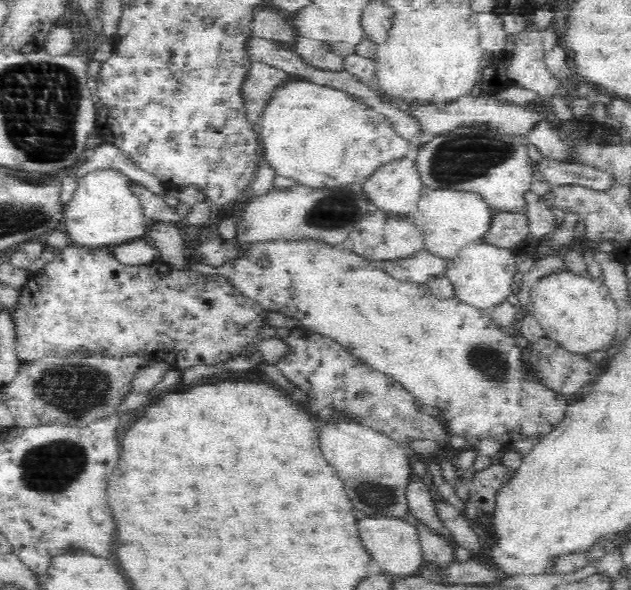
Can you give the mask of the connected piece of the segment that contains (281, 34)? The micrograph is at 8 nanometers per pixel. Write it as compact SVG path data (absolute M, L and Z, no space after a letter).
M266 4L264 9L254 12L251 25L251 36L254 38L278 41L290 46L295 40L294 34L296 31L289 16L269 4Z

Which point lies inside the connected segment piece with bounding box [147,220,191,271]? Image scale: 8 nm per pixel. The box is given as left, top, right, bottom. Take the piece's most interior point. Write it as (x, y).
(166, 237)

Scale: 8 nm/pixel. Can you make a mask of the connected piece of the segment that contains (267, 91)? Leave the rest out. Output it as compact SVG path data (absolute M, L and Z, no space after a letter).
M252 62L247 78L242 84L244 102L248 108L248 120L256 124L260 120L260 112L272 98L272 92L285 85L292 76L279 68L266 63Z

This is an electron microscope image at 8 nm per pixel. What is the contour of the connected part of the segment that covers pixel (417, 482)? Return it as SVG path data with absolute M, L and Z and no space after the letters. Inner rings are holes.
M423 471L413 472L411 482L406 490L410 512L414 518L418 519L419 524L423 524L432 532L450 541L450 545L455 546L450 531L446 528L442 519L438 518L435 498L430 493L428 485L420 480L422 474Z

